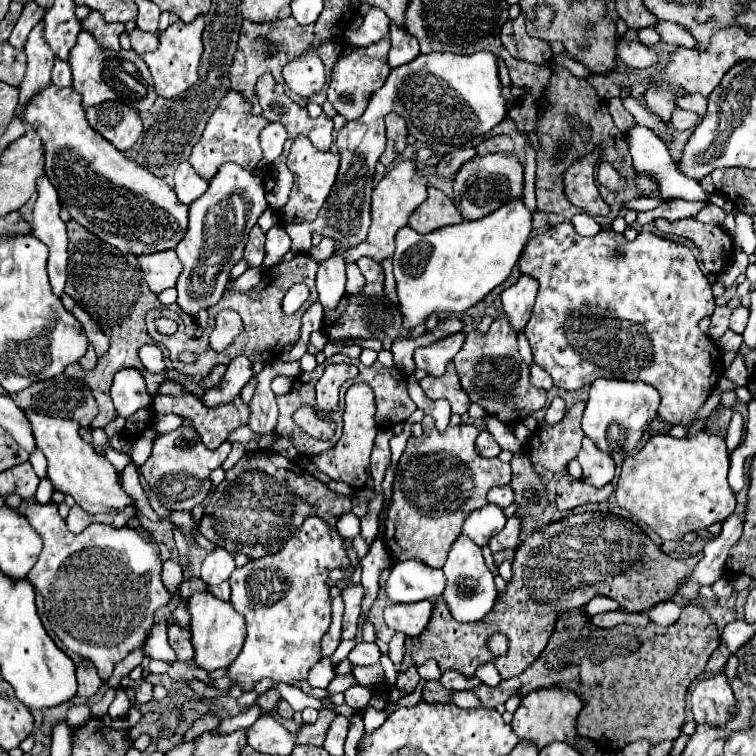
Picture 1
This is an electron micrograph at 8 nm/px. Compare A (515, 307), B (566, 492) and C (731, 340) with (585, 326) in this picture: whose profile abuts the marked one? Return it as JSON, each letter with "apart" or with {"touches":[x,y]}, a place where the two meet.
{"A":{"touches":[535,296]},"B":"apart","C":{"touches":[719,347]}}

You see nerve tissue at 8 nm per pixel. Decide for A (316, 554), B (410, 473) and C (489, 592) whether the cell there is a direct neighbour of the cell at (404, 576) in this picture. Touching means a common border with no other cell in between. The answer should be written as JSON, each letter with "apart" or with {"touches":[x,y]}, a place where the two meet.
{"A":"apart","B":{"touches":[418,560]},"C":{"touches":[445,581]}}

